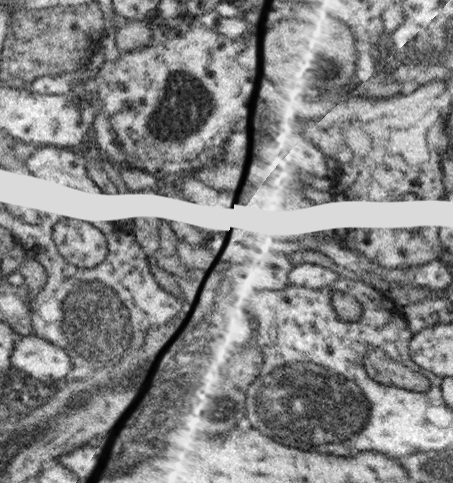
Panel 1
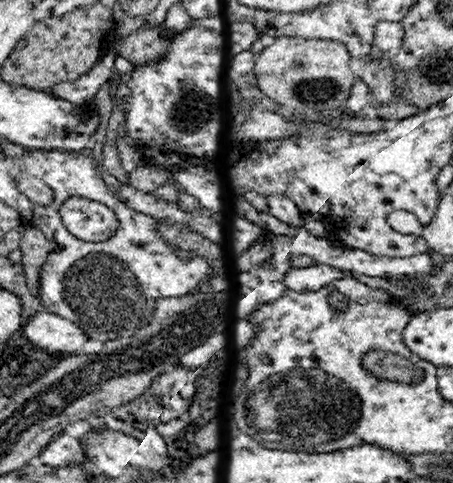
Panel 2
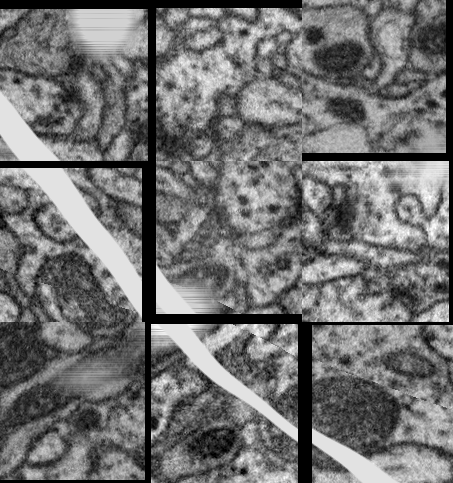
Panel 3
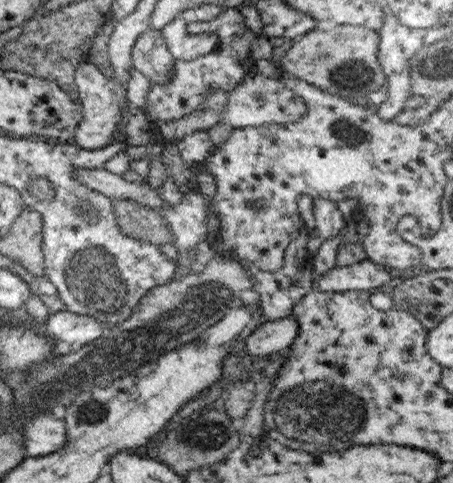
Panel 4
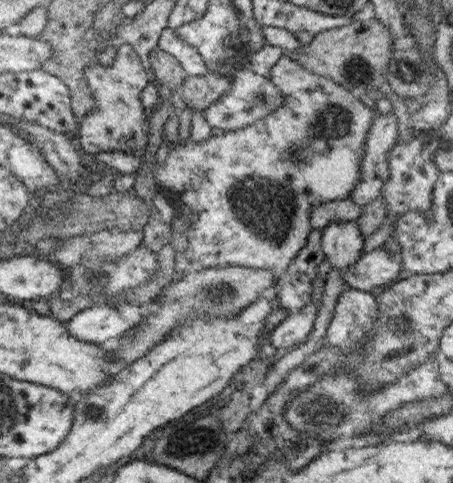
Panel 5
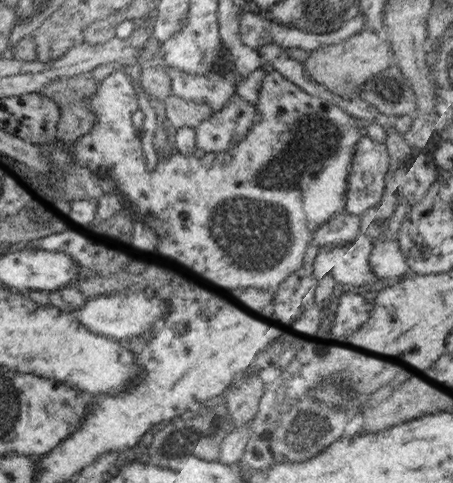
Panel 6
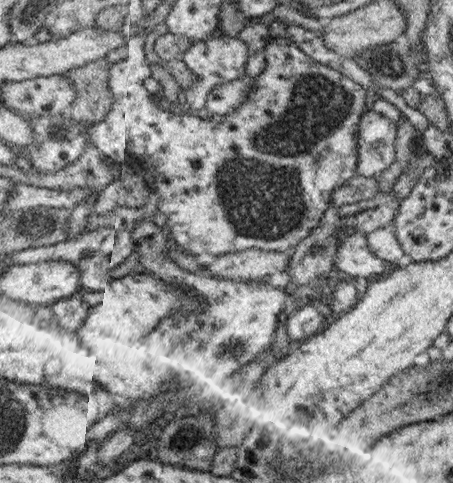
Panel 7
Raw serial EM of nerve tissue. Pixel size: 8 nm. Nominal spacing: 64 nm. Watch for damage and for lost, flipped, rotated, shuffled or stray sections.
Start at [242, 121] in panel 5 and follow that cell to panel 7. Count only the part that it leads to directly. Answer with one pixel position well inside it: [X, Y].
[225, 99]

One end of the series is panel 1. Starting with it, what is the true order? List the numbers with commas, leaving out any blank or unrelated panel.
1, 2, 3, 4, 5, 6, 7

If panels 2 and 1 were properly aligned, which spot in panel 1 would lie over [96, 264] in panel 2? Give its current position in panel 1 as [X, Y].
[90, 291]

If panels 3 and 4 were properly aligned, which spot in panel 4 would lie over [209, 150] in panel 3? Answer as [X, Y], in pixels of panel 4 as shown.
[206, 156]

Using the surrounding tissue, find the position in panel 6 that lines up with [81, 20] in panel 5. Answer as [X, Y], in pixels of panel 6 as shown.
[67, 43]

